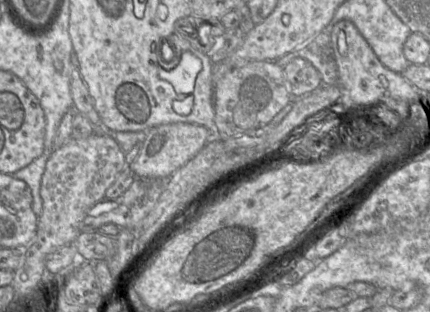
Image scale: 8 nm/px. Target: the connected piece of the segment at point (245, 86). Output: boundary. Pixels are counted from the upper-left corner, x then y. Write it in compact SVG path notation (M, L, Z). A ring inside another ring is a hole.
M255 61L235 68L214 84L214 136L228 139L267 125L290 101L293 101L293 97L289 93L283 68L275 62Z

